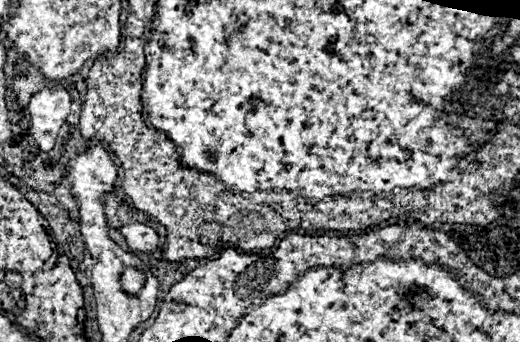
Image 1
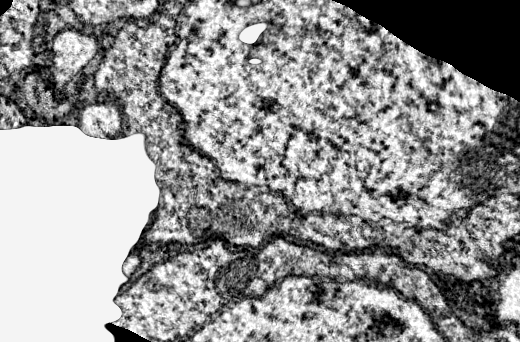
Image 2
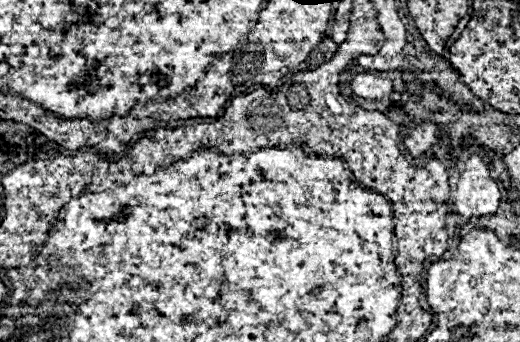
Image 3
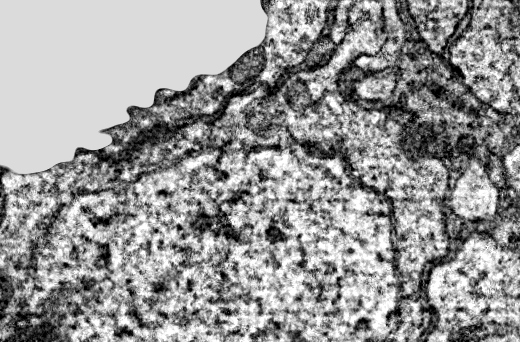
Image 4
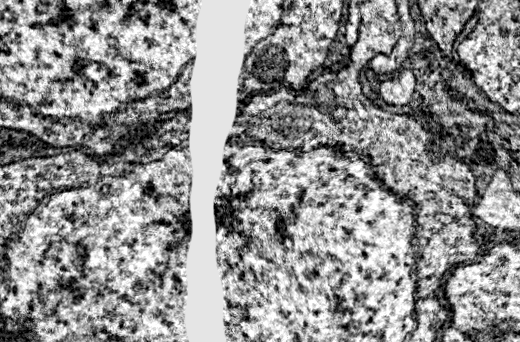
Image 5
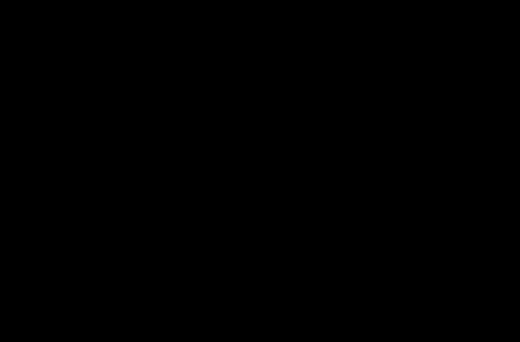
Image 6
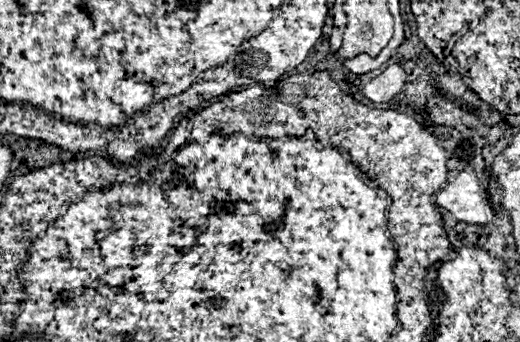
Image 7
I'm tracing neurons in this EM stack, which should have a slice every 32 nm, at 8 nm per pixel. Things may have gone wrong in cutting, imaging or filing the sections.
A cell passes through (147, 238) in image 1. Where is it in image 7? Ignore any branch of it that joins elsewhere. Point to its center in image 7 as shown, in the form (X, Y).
(384, 89)

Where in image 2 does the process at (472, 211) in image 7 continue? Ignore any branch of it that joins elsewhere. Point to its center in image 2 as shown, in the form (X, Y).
(72, 49)

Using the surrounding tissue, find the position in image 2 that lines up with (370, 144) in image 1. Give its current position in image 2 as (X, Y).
(369, 175)

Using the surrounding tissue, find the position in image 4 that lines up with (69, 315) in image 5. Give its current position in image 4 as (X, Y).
(92, 314)

